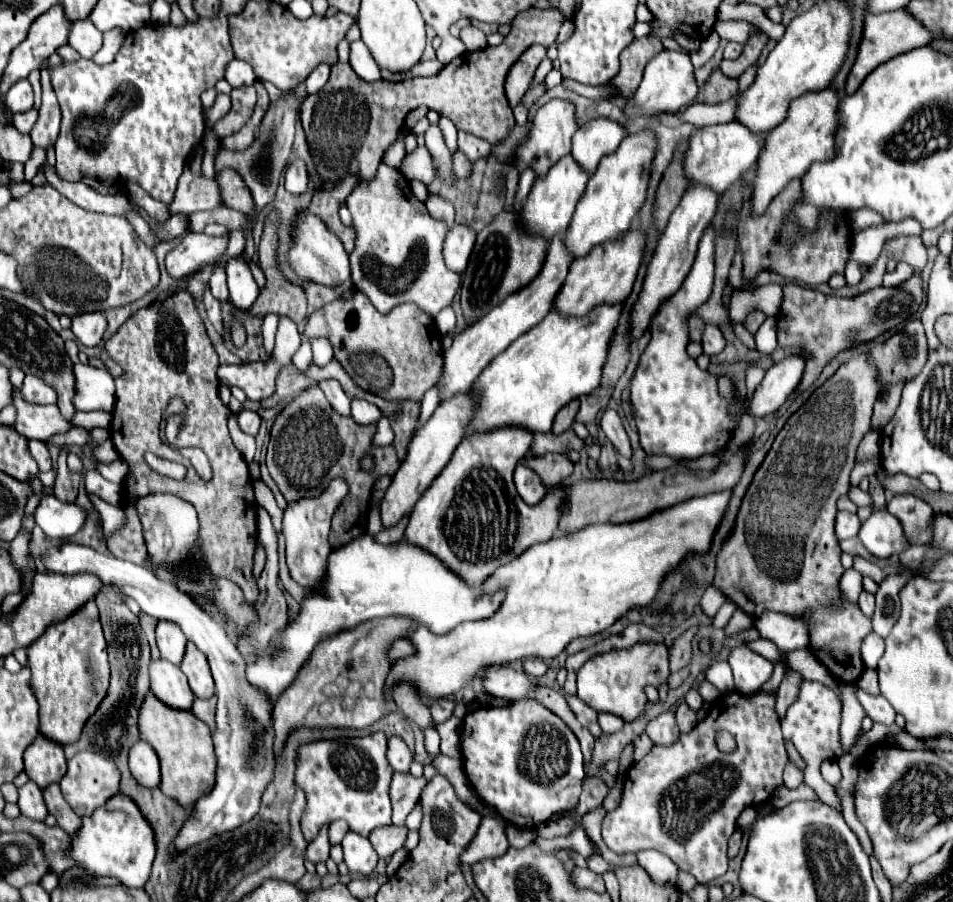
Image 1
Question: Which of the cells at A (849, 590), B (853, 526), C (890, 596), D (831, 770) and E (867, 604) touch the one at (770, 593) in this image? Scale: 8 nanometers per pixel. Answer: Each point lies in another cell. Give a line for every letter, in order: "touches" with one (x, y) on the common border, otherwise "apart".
A: touches (842, 590)
B: touches (834, 528)
C: touches (870, 623)
D: apart
E: touches (861, 611)

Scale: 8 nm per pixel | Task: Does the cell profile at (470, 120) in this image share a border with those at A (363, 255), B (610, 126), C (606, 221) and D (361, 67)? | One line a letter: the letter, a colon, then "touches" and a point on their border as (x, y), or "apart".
A: touches (374, 176)
B: apart
C: apart
D: touches (361, 77)

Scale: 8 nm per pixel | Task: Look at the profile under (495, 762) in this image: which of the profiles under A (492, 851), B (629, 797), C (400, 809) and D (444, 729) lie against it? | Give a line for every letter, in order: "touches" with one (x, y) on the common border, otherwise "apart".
A: touches (500, 817)
B: apart
C: apart
D: touches (459, 738)

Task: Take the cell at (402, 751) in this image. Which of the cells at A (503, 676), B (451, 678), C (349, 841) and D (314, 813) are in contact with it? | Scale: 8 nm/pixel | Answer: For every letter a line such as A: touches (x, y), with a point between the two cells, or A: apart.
A: apart
B: apart
C: apart
D: touches (387, 757)

